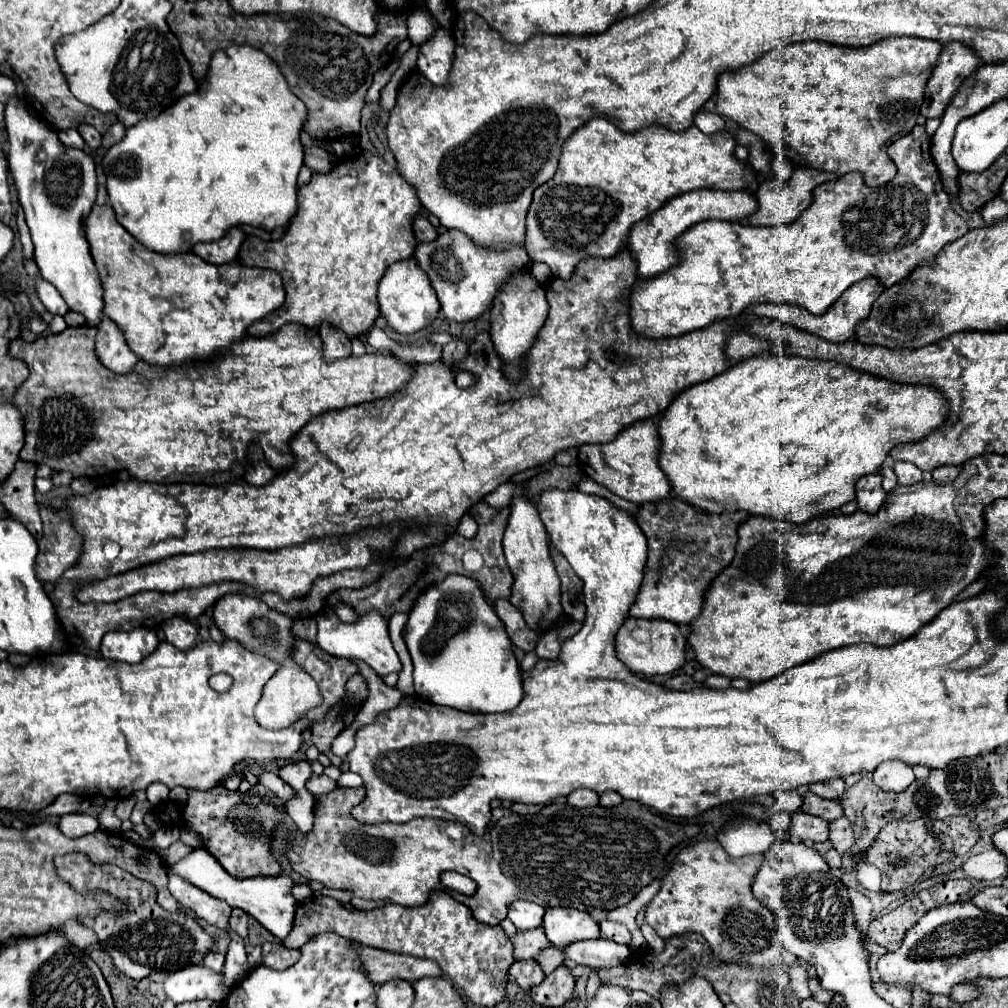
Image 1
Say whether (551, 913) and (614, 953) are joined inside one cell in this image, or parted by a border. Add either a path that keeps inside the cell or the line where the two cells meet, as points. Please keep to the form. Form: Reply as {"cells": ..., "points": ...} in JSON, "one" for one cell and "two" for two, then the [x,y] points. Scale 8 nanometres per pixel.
{"cells":"two","points":[[563,949],[566,946],[573,944],[574,942],[581,942],[584,940],[596,940],[596,938],[601,937]]}

